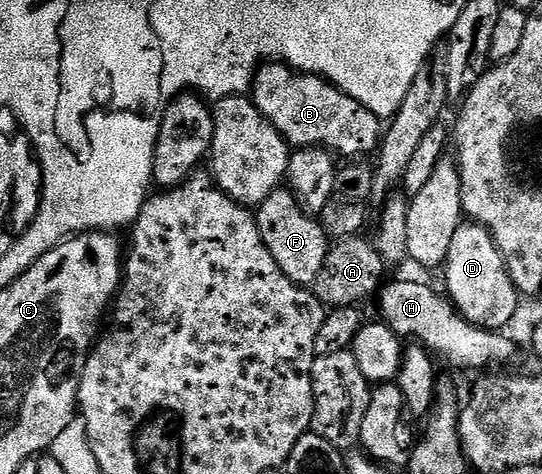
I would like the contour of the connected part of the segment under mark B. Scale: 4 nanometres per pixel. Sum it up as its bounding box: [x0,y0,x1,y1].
[250,61,382,160]

